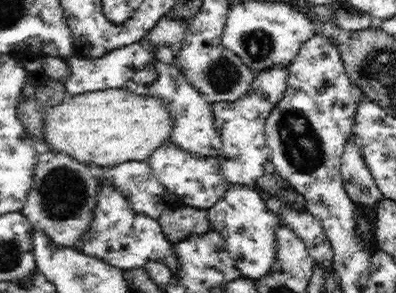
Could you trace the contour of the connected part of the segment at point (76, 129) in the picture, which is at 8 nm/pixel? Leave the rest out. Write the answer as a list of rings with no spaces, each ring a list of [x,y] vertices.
[[[111,88],[67,97],[65,102],[46,108],[43,115],[43,140],[54,152],[64,153],[78,162],[113,167],[122,162],[146,161],[151,151],[162,146],[170,135],[171,118],[166,105],[154,97],[135,94],[126,88]]]

